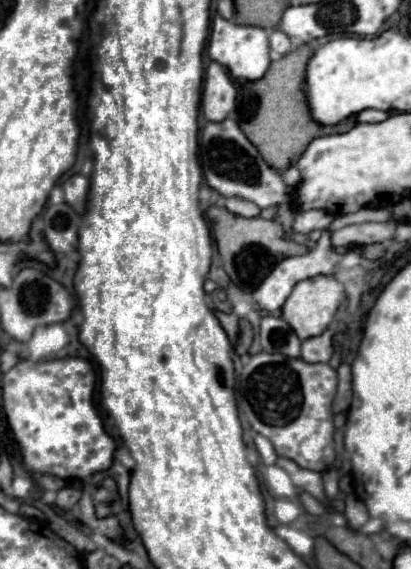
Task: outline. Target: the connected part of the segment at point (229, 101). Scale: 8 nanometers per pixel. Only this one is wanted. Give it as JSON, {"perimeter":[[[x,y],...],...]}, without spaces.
{"perimeter":[[[212,61],[206,69],[202,97],[202,111],[208,121],[224,121],[226,115],[236,107],[236,87],[226,69],[216,61]]]}

